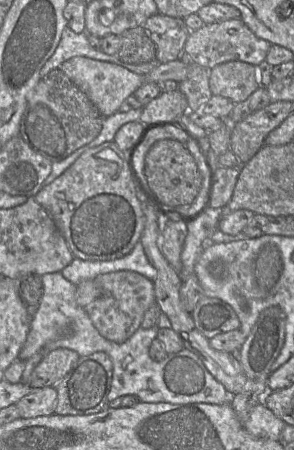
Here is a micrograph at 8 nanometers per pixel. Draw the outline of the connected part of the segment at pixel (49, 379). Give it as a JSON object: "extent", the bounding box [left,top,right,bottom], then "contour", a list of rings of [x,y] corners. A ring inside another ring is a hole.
{"extent":[28,348,79,389],"contour":[[[63,348],[46,353],[34,368],[28,382],[29,387],[41,389],[55,386],[68,374],[79,358],[75,351]]]}

